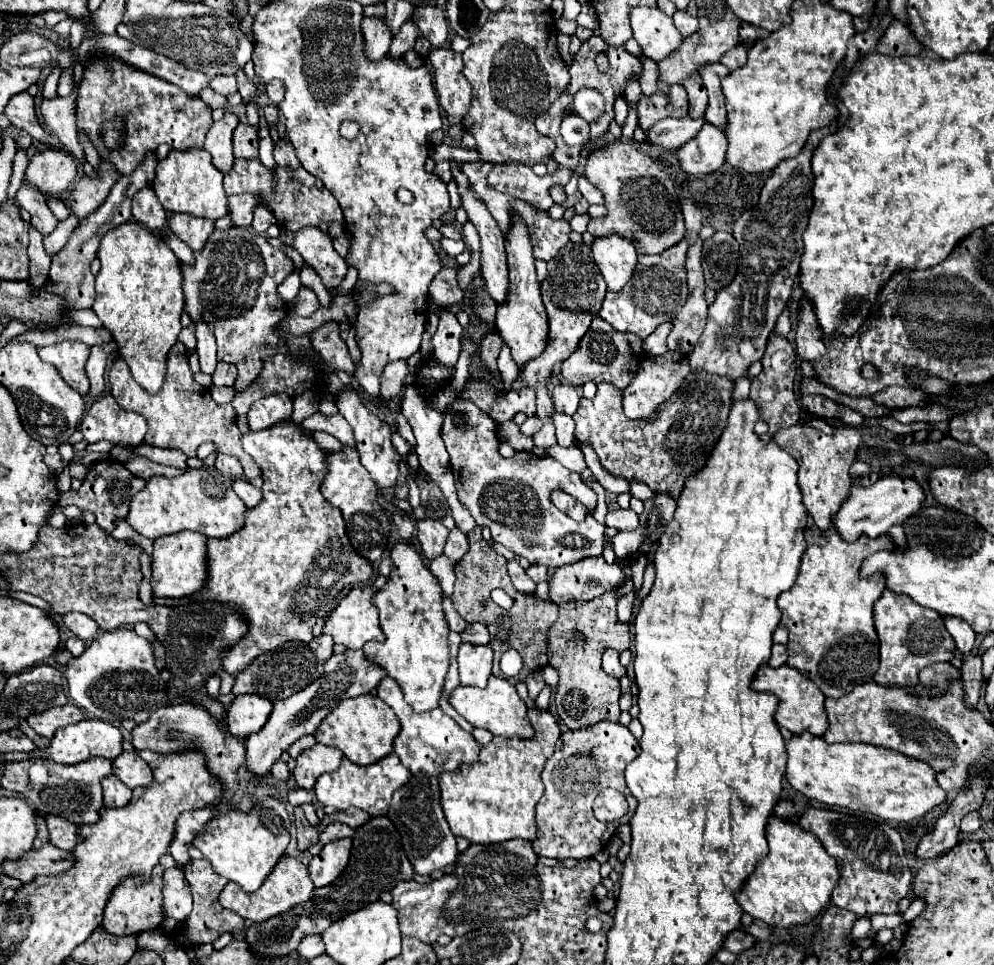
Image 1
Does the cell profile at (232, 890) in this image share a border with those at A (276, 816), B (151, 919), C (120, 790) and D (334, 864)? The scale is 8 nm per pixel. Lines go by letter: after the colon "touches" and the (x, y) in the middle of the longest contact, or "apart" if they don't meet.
A: touches (263, 880)
B: apart
C: apart
D: touches (309, 876)

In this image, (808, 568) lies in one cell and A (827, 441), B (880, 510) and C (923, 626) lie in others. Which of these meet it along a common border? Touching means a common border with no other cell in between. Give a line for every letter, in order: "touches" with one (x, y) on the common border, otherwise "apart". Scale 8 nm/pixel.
A: touches (821, 529)
B: touches (856, 539)
C: touches (876, 633)

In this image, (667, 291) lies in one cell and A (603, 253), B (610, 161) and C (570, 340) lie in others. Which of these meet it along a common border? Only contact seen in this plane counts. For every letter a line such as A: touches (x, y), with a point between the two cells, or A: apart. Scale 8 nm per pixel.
A: touches (627, 280)
B: touches (662, 251)
C: touches (602, 302)

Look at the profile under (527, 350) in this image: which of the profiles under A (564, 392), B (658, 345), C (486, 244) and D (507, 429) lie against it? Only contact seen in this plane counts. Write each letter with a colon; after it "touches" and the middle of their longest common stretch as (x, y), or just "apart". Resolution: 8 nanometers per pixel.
A: apart
B: apart
C: touches (507, 269)
D: apart

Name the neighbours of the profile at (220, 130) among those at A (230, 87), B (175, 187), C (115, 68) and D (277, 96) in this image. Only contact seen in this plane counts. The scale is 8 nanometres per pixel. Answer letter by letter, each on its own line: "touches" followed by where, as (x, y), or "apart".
A: apart
B: touches (212, 161)
C: touches (206, 133)
D: apart

